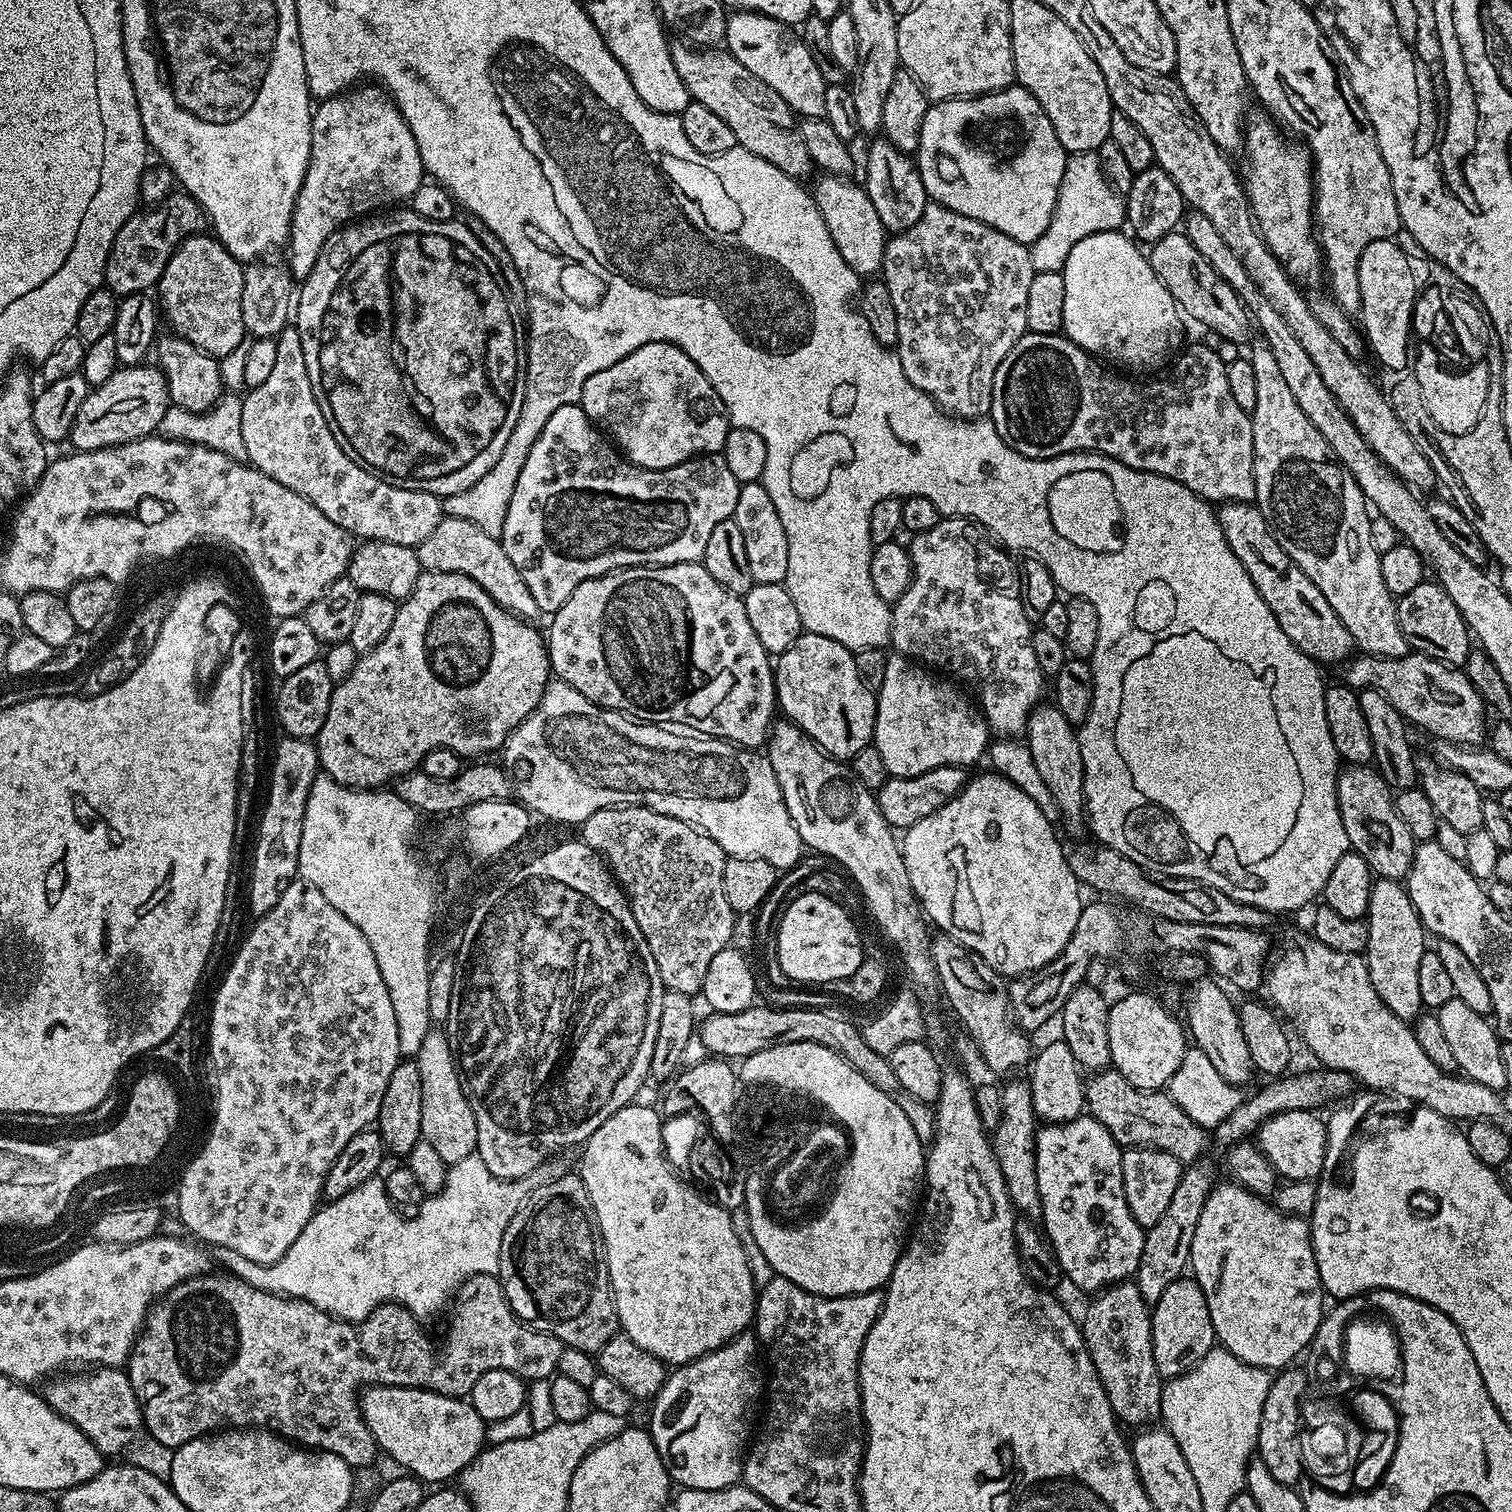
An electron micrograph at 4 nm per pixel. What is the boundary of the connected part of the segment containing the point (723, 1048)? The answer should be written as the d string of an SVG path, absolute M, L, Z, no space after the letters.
M753 1006L746 1010L738 1010L734 1014L725 1012L712 1012L708 1017L701 1019L698 1024L698 1037L702 1046L716 1058L727 1058L736 1062L750 1054L758 1054L758 1050L766 1050L775 1044L786 1042L818 1042L830 1050L834 1050L866 1082L878 1086L882 1094L894 1098L898 1106L902 1106L902 1114L910 1118L910 1126L914 1126L914 1134L918 1134L921 1142L931 1141L936 1135L936 1113L925 1101L914 1098L902 1082L898 1082L898 1074L894 1074L891 1059L878 1054L866 1043L863 1031L855 1028L844 1016L839 1016L836 1010L825 1010L823 1008L770 1008L765 1006Z

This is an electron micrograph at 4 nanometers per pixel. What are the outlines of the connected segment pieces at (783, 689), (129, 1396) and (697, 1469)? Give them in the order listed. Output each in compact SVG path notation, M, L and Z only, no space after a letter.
M804 632L774 664L779 711L798 725L823 752L841 762L851 761L858 750L873 743L876 730L876 696L858 678L853 649Z
M96 1366L91 1370L61 1375L52 1382L46 1391L50 1407L78 1426L78 1430L82 1430L82 1434L86 1434L86 1438L90 1438L90 1442L94 1442L96 1449L106 1458L116 1458L112 1456L119 1452L120 1455L127 1453L141 1439L145 1431L144 1415L127 1371Z
M745 1330L718 1350L673 1367L667 1373L664 1385L650 1404L650 1431L673 1485L694 1490L722 1490L741 1479L746 1449L750 1444L748 1419L756 1408L756 1399L762 1396L762 1368L760 1376L756 1352L758 1356L758 1341L751 1331Z

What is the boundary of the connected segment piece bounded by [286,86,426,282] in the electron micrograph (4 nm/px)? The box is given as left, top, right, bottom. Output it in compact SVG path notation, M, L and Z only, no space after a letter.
M356 86L347 94L325 99L321 103L324 105L321 108L319 105L313 111L310 162L292 211L292 225L286 245L287 251L292 251L286 259L286 267L292 273L293 281L307 280L314 270L314 262L318 262L318 254L322 254L322 246L326 246L335 232L375 213L372 211L383 204L396 204L399 200L411 201L414 190L425 183L426 173L418 142L414 142L414 134L406 118L402 118L395 99L379 87L364 87Z

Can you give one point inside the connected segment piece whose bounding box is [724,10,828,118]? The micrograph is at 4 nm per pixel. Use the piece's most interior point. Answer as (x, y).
(768, 48)

